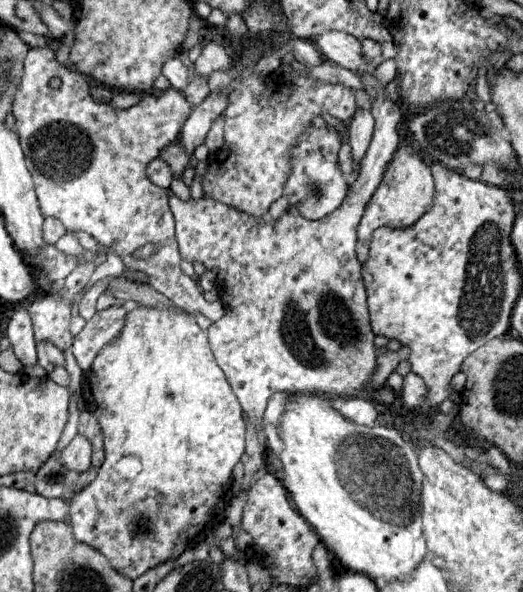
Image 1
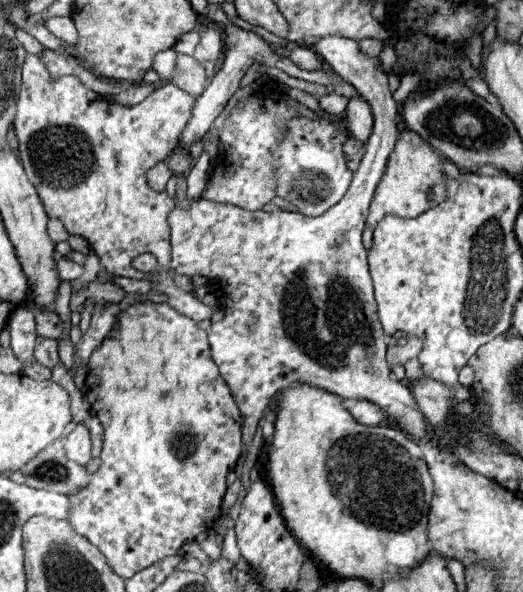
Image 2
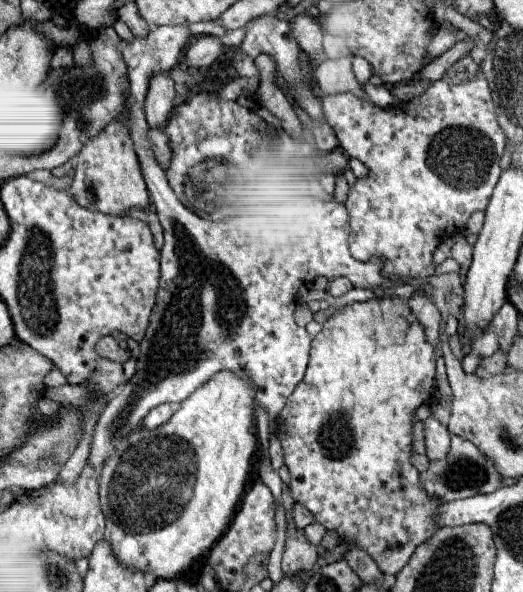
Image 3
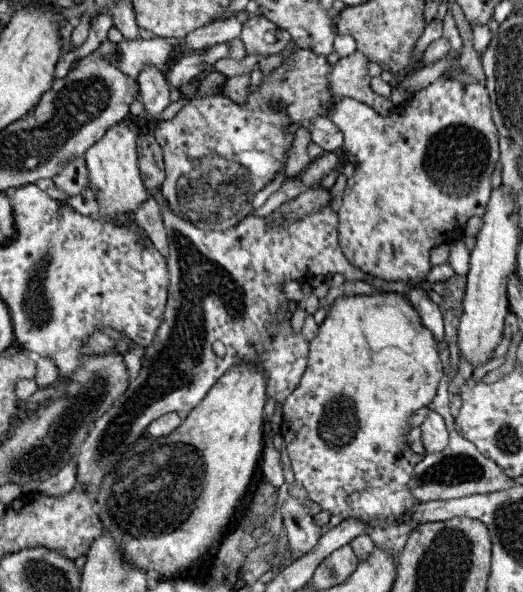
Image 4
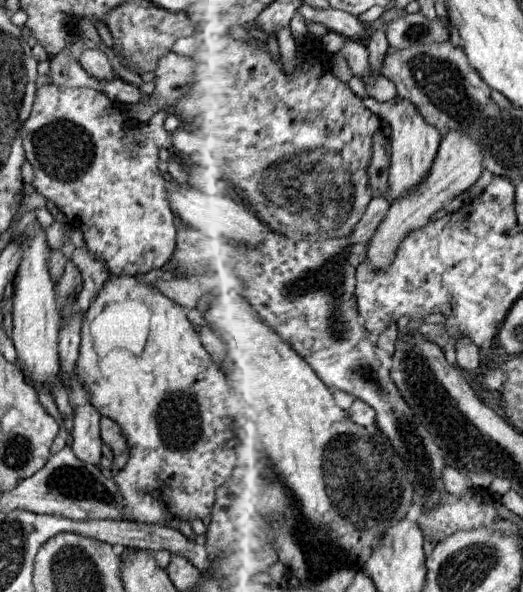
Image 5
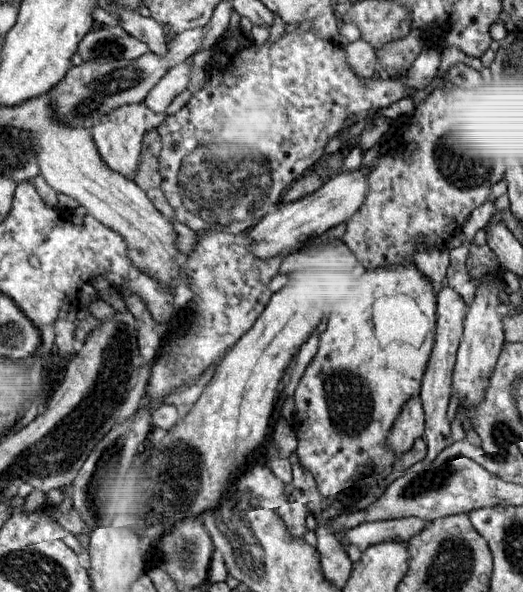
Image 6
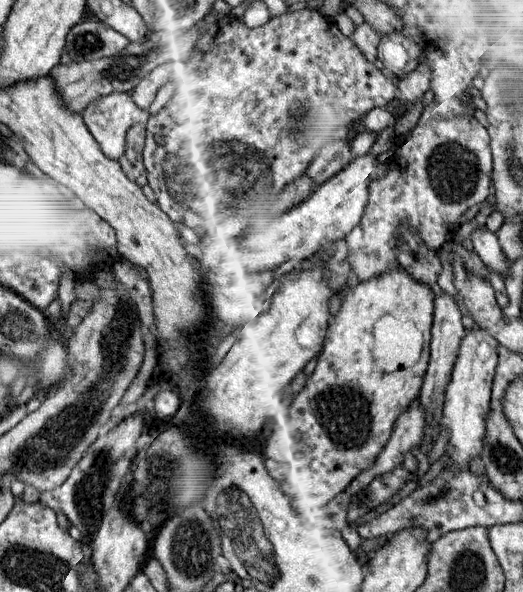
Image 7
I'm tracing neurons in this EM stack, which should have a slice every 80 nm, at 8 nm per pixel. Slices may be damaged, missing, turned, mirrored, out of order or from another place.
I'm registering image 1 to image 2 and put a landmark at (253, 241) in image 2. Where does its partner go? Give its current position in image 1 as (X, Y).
(253, 239)

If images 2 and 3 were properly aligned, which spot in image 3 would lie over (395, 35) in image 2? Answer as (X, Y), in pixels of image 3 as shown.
(121, 26)

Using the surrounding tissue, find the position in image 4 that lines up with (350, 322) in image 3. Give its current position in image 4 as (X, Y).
(349, 323)

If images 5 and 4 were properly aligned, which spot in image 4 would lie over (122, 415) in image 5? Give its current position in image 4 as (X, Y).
(395, 406)

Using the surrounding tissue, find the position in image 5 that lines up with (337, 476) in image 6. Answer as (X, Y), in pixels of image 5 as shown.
(193, 480)

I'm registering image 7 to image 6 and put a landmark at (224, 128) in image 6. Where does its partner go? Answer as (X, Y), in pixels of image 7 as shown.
(212, 128)

